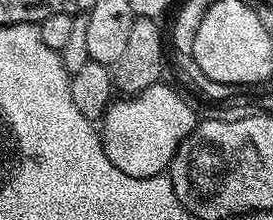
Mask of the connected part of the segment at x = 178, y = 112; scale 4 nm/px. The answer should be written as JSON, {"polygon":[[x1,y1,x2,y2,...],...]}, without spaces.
{"polygon":[[165,84,151,85,133,96,122,96,121,101,114,100,100,122,101,140,111,163,127,175,155,177,164,174,183,139,187,139,197,125,198,114,193,114,192,107]]}

